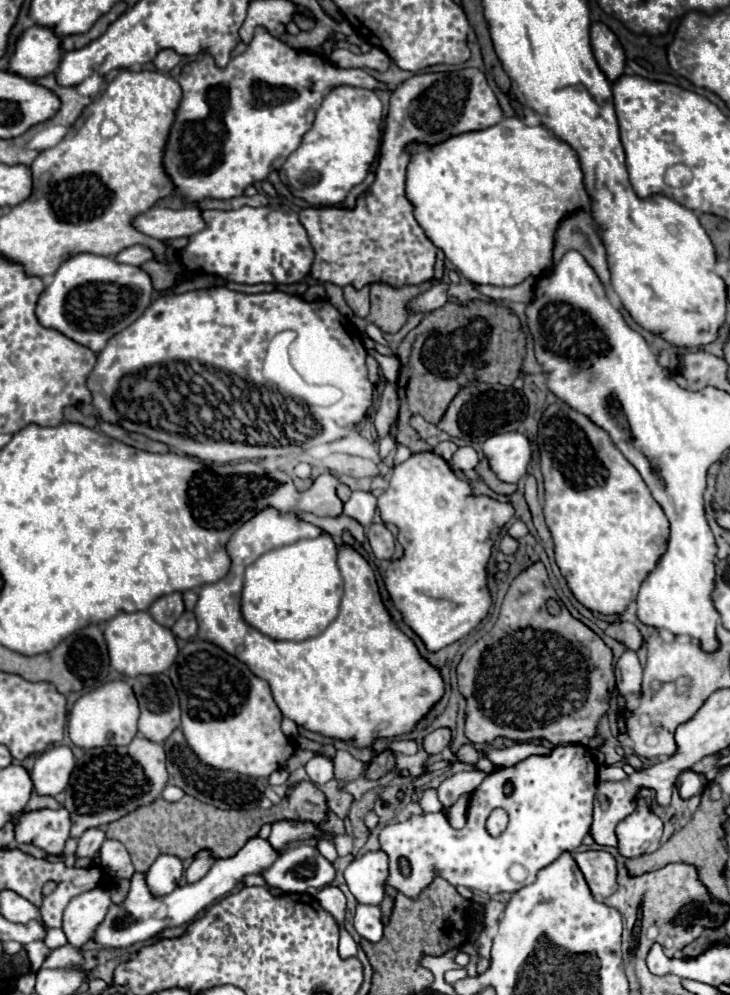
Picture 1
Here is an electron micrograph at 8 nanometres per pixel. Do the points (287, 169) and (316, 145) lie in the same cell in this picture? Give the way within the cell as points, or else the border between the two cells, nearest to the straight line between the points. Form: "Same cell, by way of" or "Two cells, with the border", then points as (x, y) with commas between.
Same cell, by way of (301, 158)

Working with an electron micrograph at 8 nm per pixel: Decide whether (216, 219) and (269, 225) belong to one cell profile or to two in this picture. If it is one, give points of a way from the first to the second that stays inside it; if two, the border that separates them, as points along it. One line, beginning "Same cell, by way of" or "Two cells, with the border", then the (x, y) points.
Same cell, by way of (228, 219), (239, 227), (272, 234)

